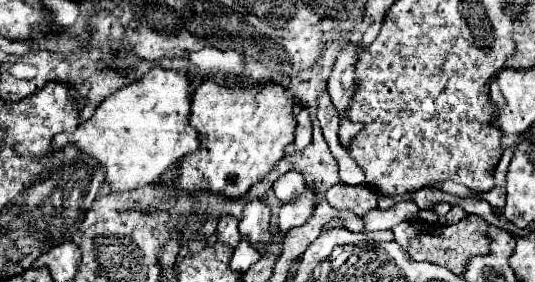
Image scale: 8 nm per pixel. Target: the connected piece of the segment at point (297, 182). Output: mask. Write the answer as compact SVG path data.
M288 171L286 175L282 175L278 181L272 186L276 197L284 202L288 202L289 199L293 199L300 195L306 187L305 179L300 173L296 171Z

